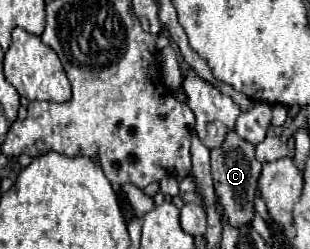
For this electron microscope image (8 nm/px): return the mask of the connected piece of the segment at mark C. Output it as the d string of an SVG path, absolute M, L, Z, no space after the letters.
M228 131L224 145L220 149L210 151L210 161L212 161L212 177L214 177L214 189L218 195L218 201L224 209L224 215L230 225L240 227L244 223L252 221L252 209L254 209L254 195L258 191L258 175L260 175L260 161L254 157L254 145L244 141L242 137L236 135L236 131Z

